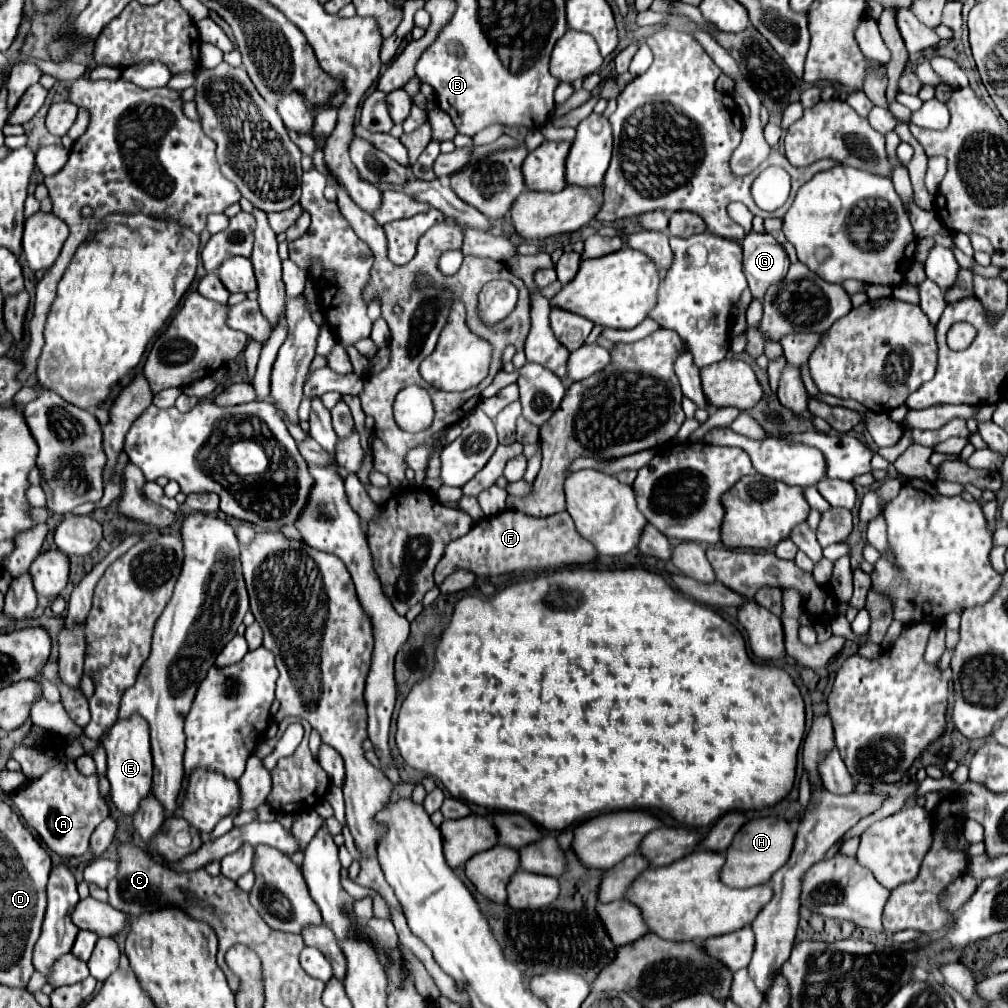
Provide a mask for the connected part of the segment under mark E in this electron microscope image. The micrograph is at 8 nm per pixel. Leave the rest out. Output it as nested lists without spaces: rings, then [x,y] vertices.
[[[138,717],[116,721],[104,737],[104,747],[108,755],[106,777],[110,781],[110,803],[126,817],[134,817],[140,809],[140,801],[150,795],[152,785],[152,753],[148,745],[148,725],[144,725],[144,721],[140,721]]]

